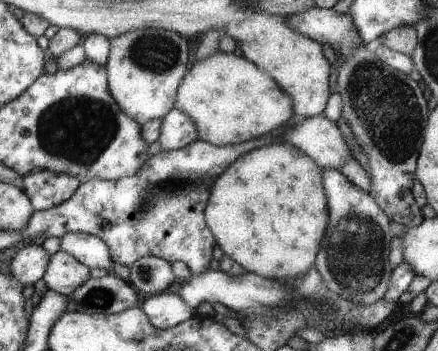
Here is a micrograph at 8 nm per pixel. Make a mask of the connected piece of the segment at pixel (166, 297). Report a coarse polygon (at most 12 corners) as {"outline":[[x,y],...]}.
{"outline":[[171,292],[139,304],[159,329],[179,325],[196,309]]}

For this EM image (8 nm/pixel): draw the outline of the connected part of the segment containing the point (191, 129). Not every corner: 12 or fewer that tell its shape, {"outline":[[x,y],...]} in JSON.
{"outline":[[172,109],[161,119],[158,144],[178,150],[198,139],[189,115]]}

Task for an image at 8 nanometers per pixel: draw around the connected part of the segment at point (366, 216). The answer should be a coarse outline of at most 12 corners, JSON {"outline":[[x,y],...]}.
{"outline":[[322,168],[328,226],[314,265],[340,297],[383,299],[390,220]]}

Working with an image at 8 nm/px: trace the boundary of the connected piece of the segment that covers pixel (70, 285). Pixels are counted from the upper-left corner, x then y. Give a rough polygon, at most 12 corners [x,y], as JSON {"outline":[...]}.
{"outline":[[64,251],[51,255],[43,279],[69,295],[88,282],[91,269]]}

